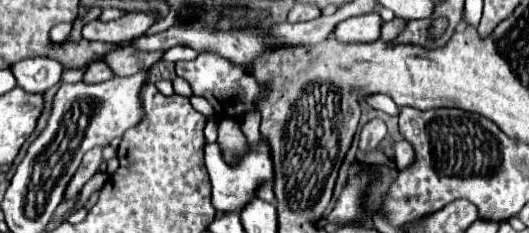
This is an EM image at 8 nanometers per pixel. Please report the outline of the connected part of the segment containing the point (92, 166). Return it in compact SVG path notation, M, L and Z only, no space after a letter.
M96 146L90 152L86 152L78 172L74 174L74 180L70 180L70 188L66 188L66 198L74 198L82 190L82 186L98 172L98 168L100 168L100 164L104 160L102 150L104 150L104 146Z

